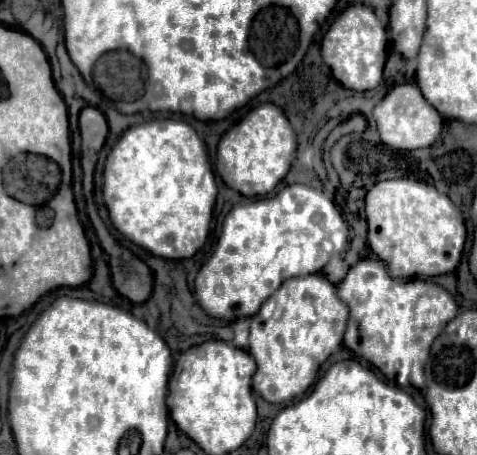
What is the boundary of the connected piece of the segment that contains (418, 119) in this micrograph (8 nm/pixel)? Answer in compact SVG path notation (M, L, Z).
M413 83L393 87L387 93L387 97L381 103L375 105L373 117L377 121L381 141L385 145L393 147L393 149L413 151L413 149L429 147L429 145L433 145L437 141L437 137L439 137L439 133L443 129L443 117L425 101L419 87L413 85Z

